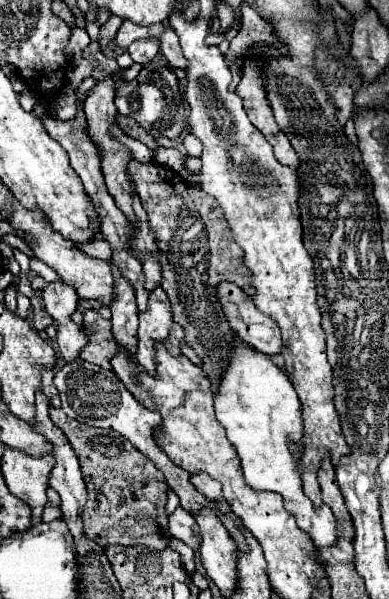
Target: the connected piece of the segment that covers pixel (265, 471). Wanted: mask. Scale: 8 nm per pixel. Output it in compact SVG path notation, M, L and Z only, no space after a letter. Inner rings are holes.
M249 347L249 351L241 351L241 355L229 363L229 371L225 371L225 379L221 381L221 391L215 397L215 413L217 421L227 431L227 439L237 449L247 485L257 491L281 493L285 508L295 517L300 529L311 533L315 546L333 545L337 539L335 517L325 503L315 507L305 496L301 479L297 477L295 459L287 447L287 437L293 435L293 441L301 439L303 423L299 397L287 375L271 363L269 355Z

